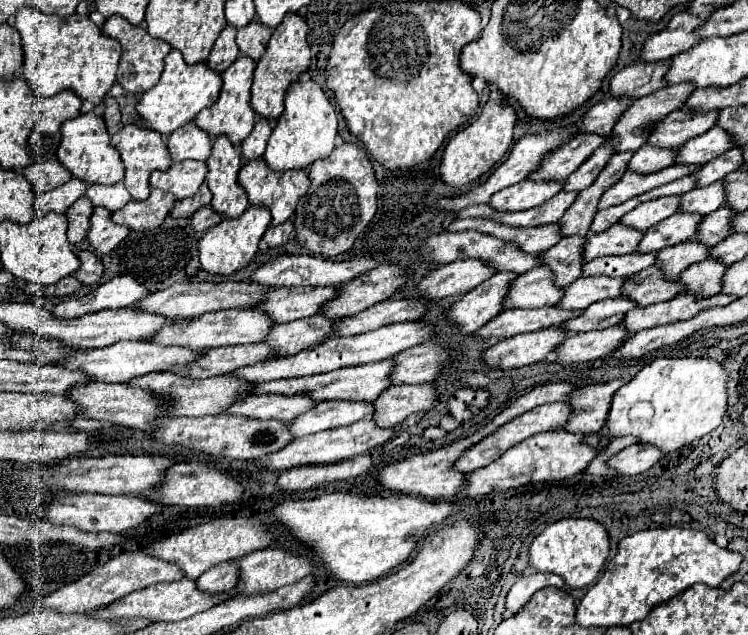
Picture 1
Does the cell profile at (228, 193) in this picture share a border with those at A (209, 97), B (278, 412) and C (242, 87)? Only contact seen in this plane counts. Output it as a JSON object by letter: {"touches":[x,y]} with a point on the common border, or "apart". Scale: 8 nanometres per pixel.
{"A":"apart","B":"apart","C":{"touches":[228,140]}}

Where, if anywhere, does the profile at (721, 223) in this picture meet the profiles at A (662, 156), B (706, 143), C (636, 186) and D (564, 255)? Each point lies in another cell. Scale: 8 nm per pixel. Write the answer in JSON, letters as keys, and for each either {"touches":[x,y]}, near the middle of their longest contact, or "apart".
{"A":"apart","B":"apart","C":"apart","D":"apart"}

